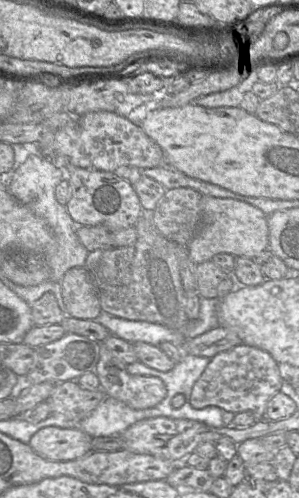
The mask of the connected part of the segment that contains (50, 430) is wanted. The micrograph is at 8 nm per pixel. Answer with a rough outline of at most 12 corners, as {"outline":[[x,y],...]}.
{"outline":[[47,426],[28,445],[51,461],[92,452],[77,428]]}

